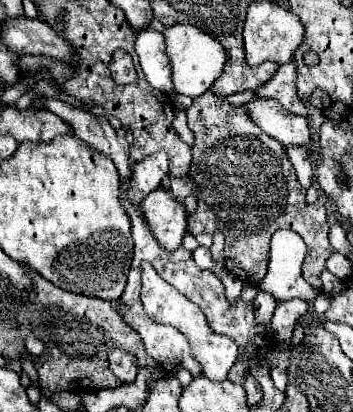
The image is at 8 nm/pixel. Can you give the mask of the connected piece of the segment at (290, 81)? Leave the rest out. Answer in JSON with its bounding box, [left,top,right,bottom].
[254,60,310,118]

